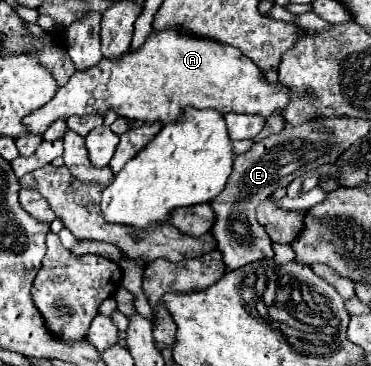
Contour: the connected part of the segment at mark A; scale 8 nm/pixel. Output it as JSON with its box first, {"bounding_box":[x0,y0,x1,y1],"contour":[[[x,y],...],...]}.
{"bounding_box":[26,28,288,134],"contour":[[[166,28],[166,30],[152,30],[144,44],[138,50],[128,50],[122,54],[122,58],[102,58],[96,66],[86,70],[76,70],[68,84],[56,92],[56,96],[38,112],[32,112],[26,116],[26,128],[30,128],[32,134],[44,134],[46,128],[62,118],[62,116],[86,116],[86,114],[104,114],[108,108],[116,110],[118,116],[142,120],[146,124],[152,124],[160,120],[162,124],[168,124],[170,120],[176,120],[182,114],[182,108],[194,106],[194,108],[216,108],[220,114],[226,112],[246,112],[246,114],[260,114],[262,118],[268,118],[274,110],[284,112],[284,106],[288,102],[288,92],[282,88],[282,84],[270,86],[254,66],[250,58],[246,58],[238,48],[230,44],[222,44],[212,38],[192,36],[188,32],[180,32],[178,28]]]}

